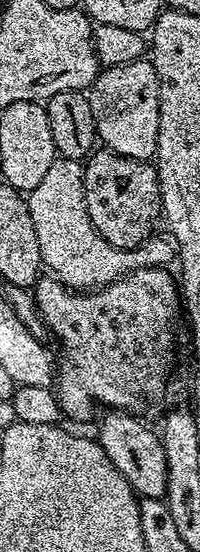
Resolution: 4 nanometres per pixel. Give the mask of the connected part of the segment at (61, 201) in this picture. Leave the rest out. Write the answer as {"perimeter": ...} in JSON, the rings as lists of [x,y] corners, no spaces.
{"perimeter":[[[55,157],[44,180],[40,180],[40,184],[29,191],[32,224],[36,228],[36,240],[40,244],[45,269],[71,290],[89,292],[107,286],[131,270],[173,267],[176,262],[176,246],[169,237],[151,236],[136,250],[121,250],[99,236],[88,216],[84,200],[83,169],[82,162]]]}

